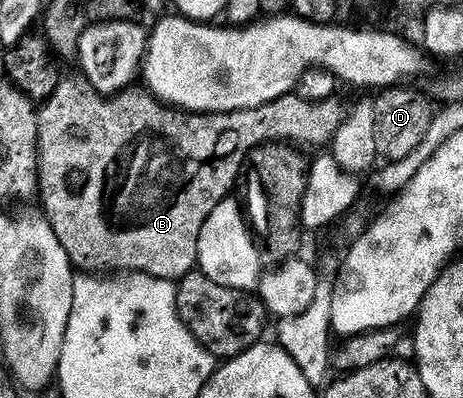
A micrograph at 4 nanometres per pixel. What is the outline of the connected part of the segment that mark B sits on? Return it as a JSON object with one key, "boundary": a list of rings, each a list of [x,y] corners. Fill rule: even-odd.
{"boundary":[[[81,74],[63,75],[58,81],[56,90],[52,90],[50,97],[41,101],[37,109],[38,184],[43,204],[41,207],[50,220],[56,238],[60,238],[60,246],[64,246],[64,250],[70,255],[71,264],[79,269],[93,270],[98,274],[147,272],[150,276],[177,281],[197,265],[196,238],[200,238],[200,226],[204,226],[204,218],[212,214],[212,206],[216,206],[218,200],[223,200],[235,191],[234,183],[237,180],[239,183],[240,173],[253,148],[258,144],[265,144],[268,140],[285,140],[295,146],[305,146],[307,149],[314,148],[317,144],[329,145],[344,117],[344,106],[342,108],[337,98],[338,96],[333,94],[325,100],[305,100],[293,90],[274,101],[264,102],[263,105],[252,106],[248,109],[234,109],[231,112],[193,112],[175,107],[173,104],[163,103],[142,86],[127,86],[120,92],[103,94],[90,87],[89,81]]]}

